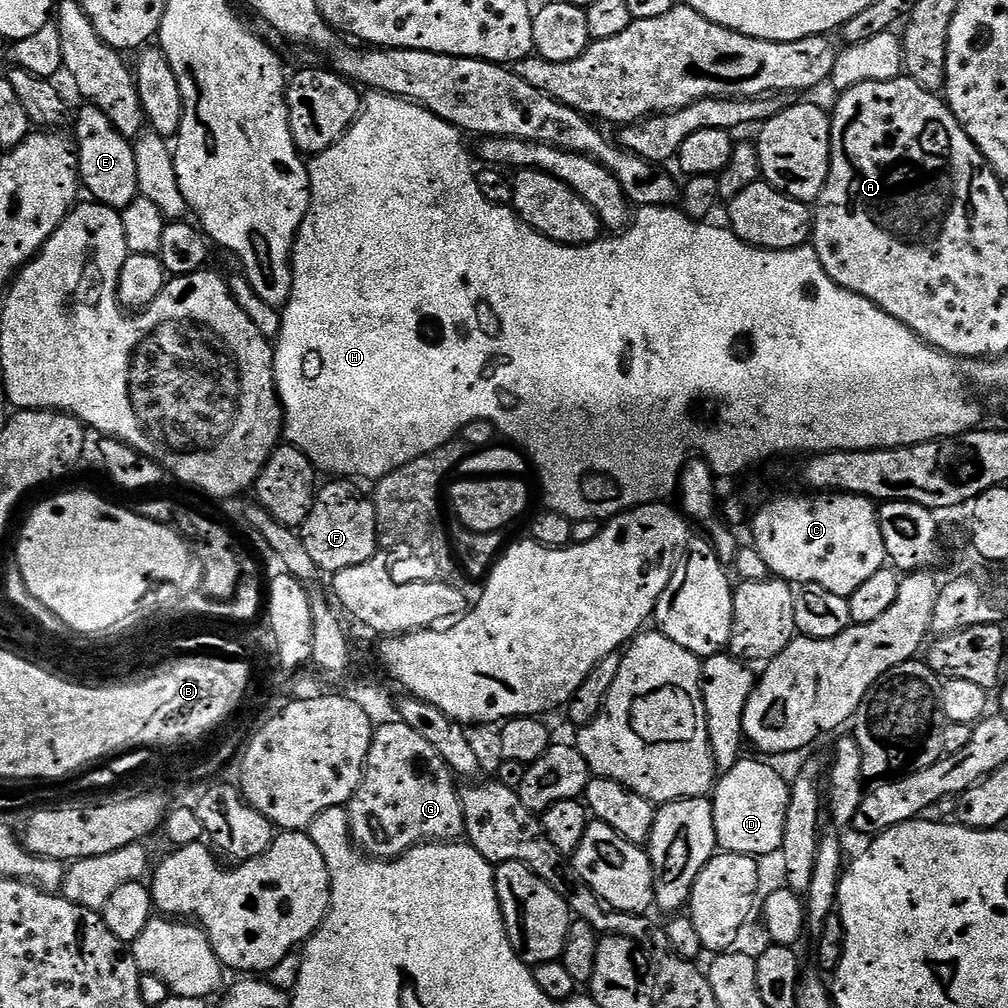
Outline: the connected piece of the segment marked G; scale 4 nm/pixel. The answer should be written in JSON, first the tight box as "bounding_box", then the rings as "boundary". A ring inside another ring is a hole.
{"bounding_box":[346,723,464,858],"boundary":[[[399,723],[377,727],[372,733],[362,782],[346,805],[353,841],[373,858],[395,858],[418,844],[459,841],[464,836],[464,815],[461,789],[456,788],[456,783],[456,773],[440,757],[438,750],[415,730],[410,730],[410,726]]]}

